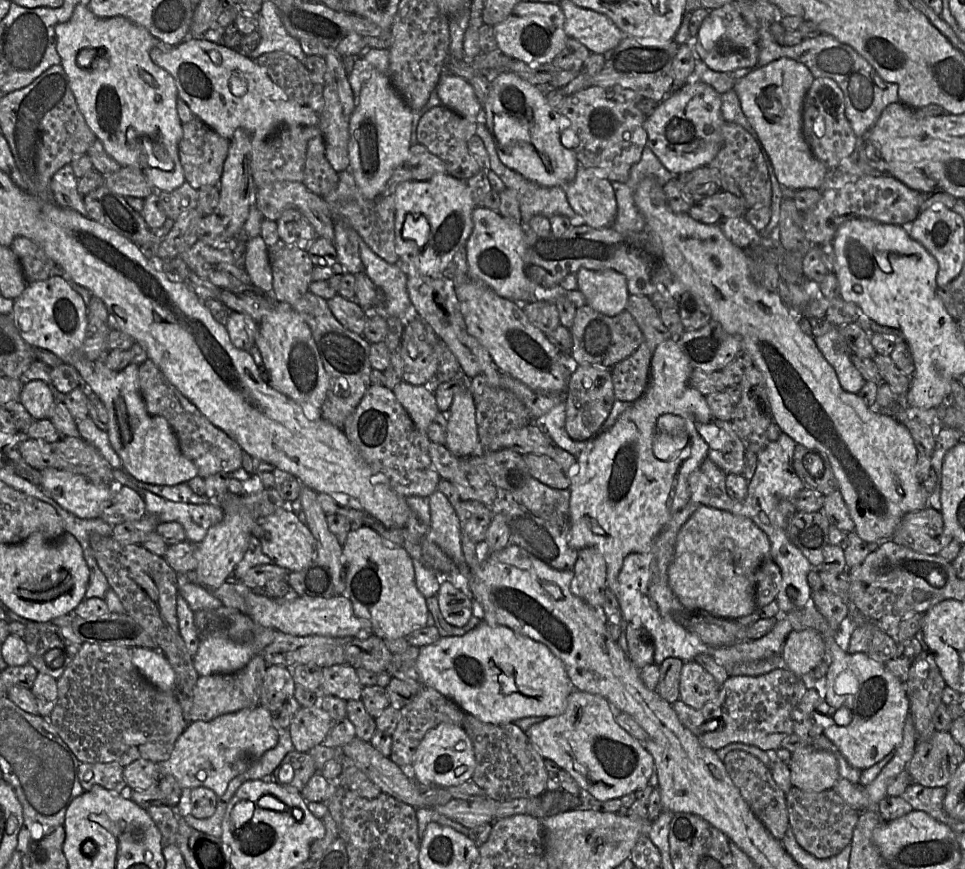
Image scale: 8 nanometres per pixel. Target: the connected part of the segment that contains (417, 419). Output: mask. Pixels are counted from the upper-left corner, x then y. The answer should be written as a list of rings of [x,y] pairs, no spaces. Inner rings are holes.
[[[402,381],[392,391],[415,425],[426,432],[440,412],[432,387]]]

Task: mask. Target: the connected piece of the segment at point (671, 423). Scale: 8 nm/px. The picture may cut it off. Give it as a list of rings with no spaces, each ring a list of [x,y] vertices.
[[[664,414],[658,419],[657,433],[654,438],[653,453],[659,460],[674,457],[686,443],[686,432],[682,418]]]

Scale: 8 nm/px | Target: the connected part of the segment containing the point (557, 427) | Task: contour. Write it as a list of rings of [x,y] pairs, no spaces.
[[[565,400],[553,407],[549,412],[543,415],[538,421],[534,421],[537,426],[540,426],[547,435],[552,439],[553,443],[574,455],[577,456],[585,450],[588,445],[596,439],[594,435],[585,441],[576,441],[572,439],[566,431],[566,404]]]

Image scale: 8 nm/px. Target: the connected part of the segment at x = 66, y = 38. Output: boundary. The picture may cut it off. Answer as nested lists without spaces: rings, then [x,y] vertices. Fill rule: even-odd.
[[[77,5],[69,21],[57,24],[55,34],[61,65],[69,78],[79,109],[108,155],[121,166],[138,169],[154,188],[162,191],[173,191],[185,183],[178,149],[183,136],[183,124],[177,112],[177,88],[173,77],[156,65],[150,57],[153,48],[170,51],[174,46],[153,37],[144,27],[125,17],[99,18],[85,5]],[[82,49],[98,51],[98,55],[92,59],[88,67],[78,64],[77,56]]]

